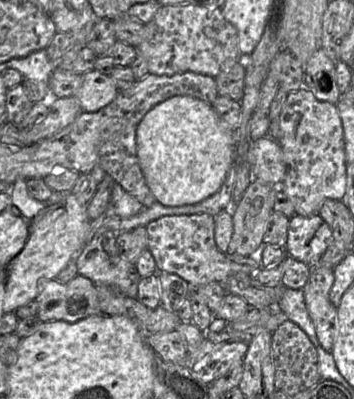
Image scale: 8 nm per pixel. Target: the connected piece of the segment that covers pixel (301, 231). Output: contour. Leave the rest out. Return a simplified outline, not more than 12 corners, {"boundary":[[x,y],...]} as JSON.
{"boundary":[[319,216],[289,219],[286,254],[311,268],[332,242]]}

